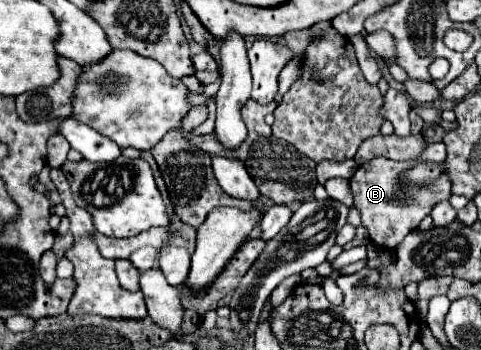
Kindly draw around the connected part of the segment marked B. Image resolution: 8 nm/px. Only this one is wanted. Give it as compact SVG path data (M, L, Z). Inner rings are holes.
M374 157L372 161L360 165L356 173L350 179L354 205L360 209L362 225L368 227L370 239L376 241L384 249L396 247L410 231L414 231L420 221L430 215L432 207L444 199L450 197L450 179L442 175L434 185L428 187L412 187L412 185L400 185L398 175L406 169L410 169L414 161L392 161L386 157ZM396 189L400 189L402 195L396 195Z

